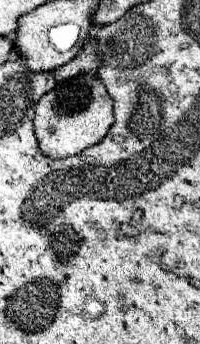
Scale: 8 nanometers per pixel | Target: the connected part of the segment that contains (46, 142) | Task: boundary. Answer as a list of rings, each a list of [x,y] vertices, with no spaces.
[[[95,72],[81,74],[79,78],[65,80],[49,90],[37,102],[35,114],[35,134],[39,148],[45,156],[65,158],[79,154],[81,150],[101,142],[101,138],[113,126],[113,98],[107,94],[105,84],[95,78]]]

